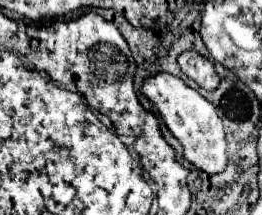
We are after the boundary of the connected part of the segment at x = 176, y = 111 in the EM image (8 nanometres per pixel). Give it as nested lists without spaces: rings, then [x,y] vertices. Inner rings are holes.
[[[157,72],[153,76],[147,76],[143,80],[141,92],[159,110],[171,134],[183,144],[185,158],[195,168],[203,170],[209,176],[223,172],[223,168],[227,166],[227,140],[223,132],[223,122],[209,100],[205,100],[197,90],[189,88],[183,80],[167,72]]]

